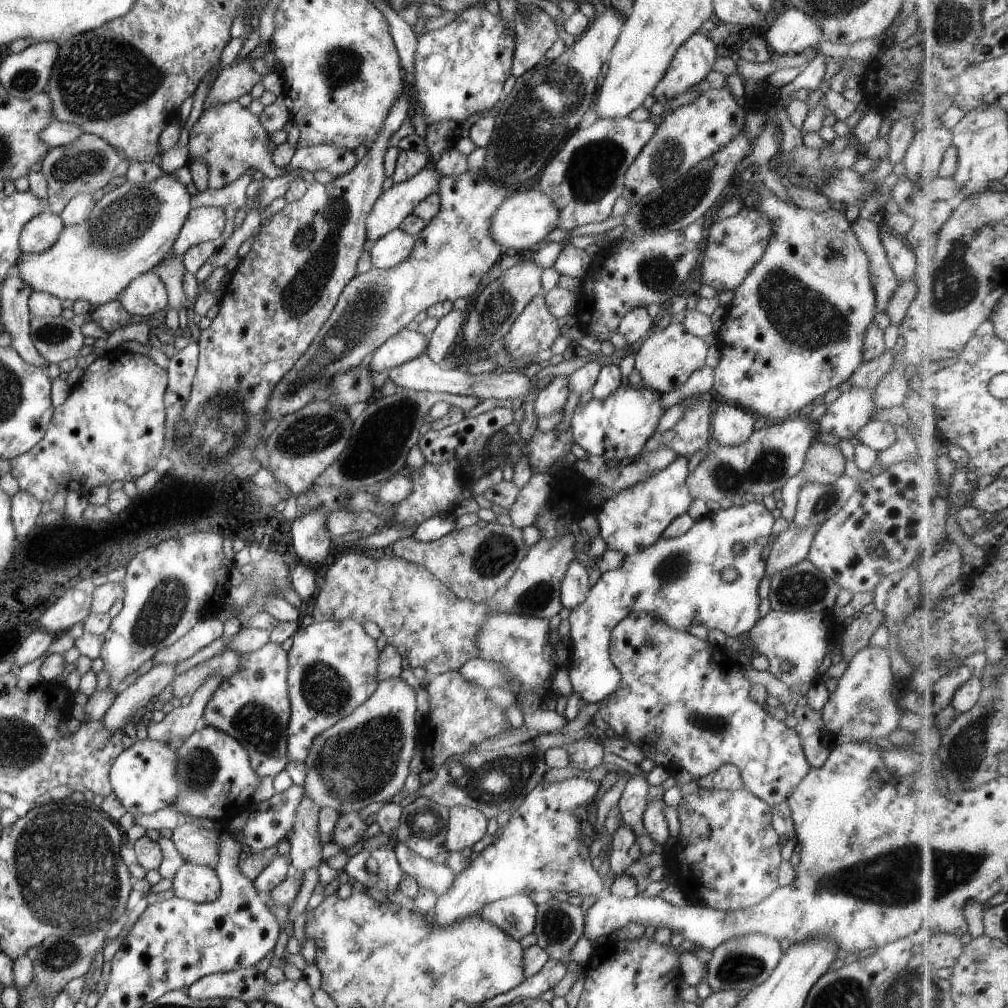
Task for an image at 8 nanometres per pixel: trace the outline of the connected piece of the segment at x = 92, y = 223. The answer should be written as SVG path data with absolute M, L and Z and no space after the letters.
M162 173L151 182L139 182L139 184L123 182L95 202L85 222L75 226L64 226L59 238L49 248L39 254L20 252L20 257L15 263L15 267L19 270L19 278L31 288L31 291L45 292L61 301L69 300L72 303L75 300L83 300L89 302L92 308L117 299L121 290L133 278L154 270L165 257L189 214L191 197L185 186L170 173Z

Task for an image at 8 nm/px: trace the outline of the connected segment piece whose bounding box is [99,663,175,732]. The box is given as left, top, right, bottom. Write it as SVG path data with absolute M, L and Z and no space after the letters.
M161 663L151 666L145 674L137 677L133 684L123 689L113 700L113 704L107 708L100 719L101 726L109 732L122 731L123 726L138 717L143 709L149 707L153 696L158 695L165 686L169 686L174 680L173 672L175 663Z

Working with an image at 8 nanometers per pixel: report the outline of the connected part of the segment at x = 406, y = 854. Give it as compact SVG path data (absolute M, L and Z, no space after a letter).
M399 841L393 847L393 853L399 870L405 876L413 878L418 888L431 890L437 898L443 896L443 892L449 892L449 886L453 884L455 874L447 866L432 862L431 859L421 858Z

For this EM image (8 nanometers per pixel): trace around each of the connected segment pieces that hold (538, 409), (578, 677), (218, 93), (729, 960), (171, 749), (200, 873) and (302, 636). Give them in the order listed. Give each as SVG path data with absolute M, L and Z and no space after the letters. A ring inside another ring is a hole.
M555 376L547 386L536 396L532 411L534 416L545 418L559 412L566 403L569 390L567 390L567 377Z
M744 502L741 506L731 506L727 510L707 511L703 518L695 521L681 536L668 539L660 537L638 553L625 555L623 562L613 568L613 571L601 573L597 582L589 588L585 600L568 617L571 644L567 670L571 687L578 697L587 703L597 703L617 688L620 677L609 659L608 641L612 626L631 612L655 614L666 626L677 632L685 632L687 627L701 624L707 629L717 629L727 637L737 638L746 634L759 619L760 599L757 590L765 572L765 562L761 560L760 554L763 547L769 544L773 522L773 517L762 502ZM735 544L742 546L739 553L733 551ZM728 568L736 571L736 577L731 582L726 582L721 577L723 569Z
M244 57L235 64L225 66L211 84L203 102L203 110L215 104L236 101L250 92L262 77L251 68L252 59Z
M745 934L739 938L729 938L727 942L719 944L711 951L711 958L707 964L709 988L712 993L719 990L749 992L761 982L765 982L781 956L781 946L775 938L760 934Z
M137 740L113 760L109 770L109 783L112 792L126 812L139 816L152 814L173 804L175 796L181 790L181 782L175 778L175 754L179 743L163 742L163 740Z
M183 862L177 868L171 886L174 897L193 903L203 904L219 898L219 878L209 866Z
M327 620L301 625L292 634L291 648L287 656L287 698L289 698L289 719L287 724L287 759L303 762L313 738L326 730L353 710L357 709L377 687L375 682L378 653L375 641L365 634L362 624L353 620Z

